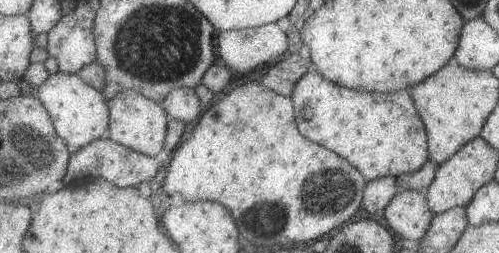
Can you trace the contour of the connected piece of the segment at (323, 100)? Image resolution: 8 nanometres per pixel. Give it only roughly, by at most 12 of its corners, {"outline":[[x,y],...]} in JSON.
{"outline":[[332,83],[291,99],[299,131],[368,181],[421,171],[429,133],[411,90]]}

